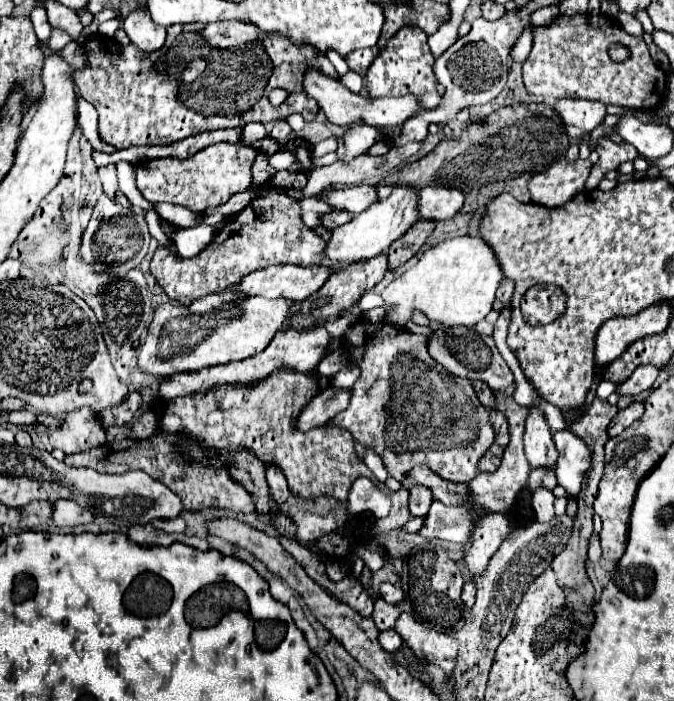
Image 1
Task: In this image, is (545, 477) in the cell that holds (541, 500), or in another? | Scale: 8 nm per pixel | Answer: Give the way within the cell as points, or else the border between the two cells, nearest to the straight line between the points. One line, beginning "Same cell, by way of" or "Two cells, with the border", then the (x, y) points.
Two cells, with the border (532, 491), (535, 491), (535, 489), (541, 487), (548, 488), (548, 490), (553, 490)

